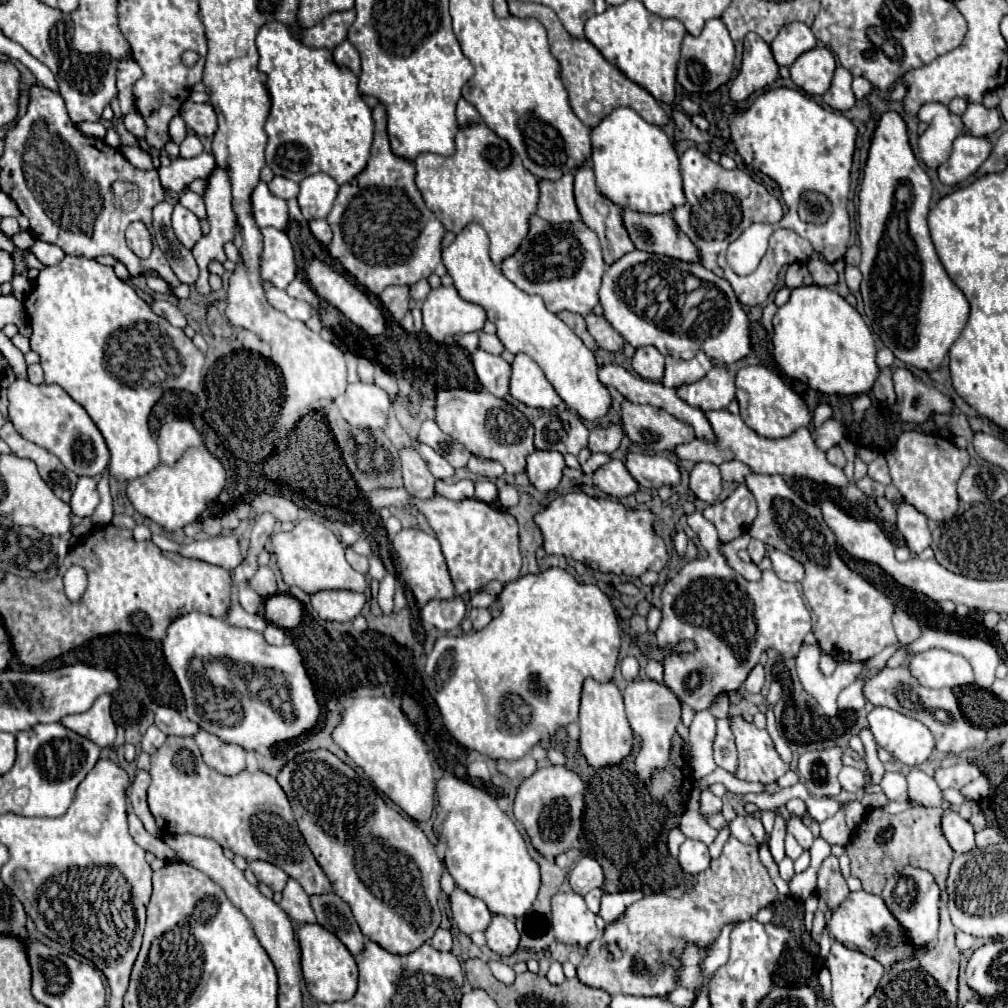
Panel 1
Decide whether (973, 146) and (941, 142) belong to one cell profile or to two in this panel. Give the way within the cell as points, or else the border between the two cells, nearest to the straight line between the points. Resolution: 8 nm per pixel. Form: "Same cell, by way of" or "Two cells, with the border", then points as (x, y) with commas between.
Two cells, with the border (936, 173), (938, 167), (940, 167), (942, 163), (945, 163), (950, 158), (952, 152), (952, 145), (953, 142), (956, 140), (956, 137), (968, 134)

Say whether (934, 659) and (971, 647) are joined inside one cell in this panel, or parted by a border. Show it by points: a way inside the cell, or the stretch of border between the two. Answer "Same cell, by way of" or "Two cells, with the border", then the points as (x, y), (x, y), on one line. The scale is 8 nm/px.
Two cells, with the border (909, 658), (918, 653), (938, 648), (965, 657), (973, 669)

